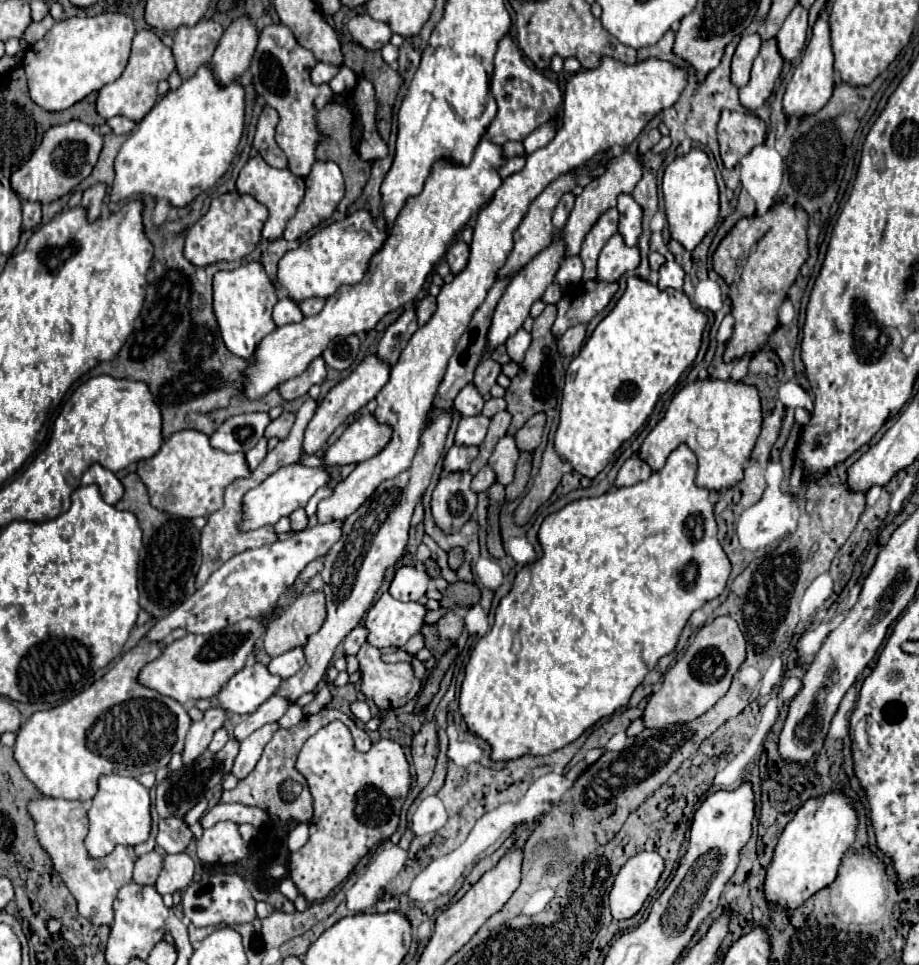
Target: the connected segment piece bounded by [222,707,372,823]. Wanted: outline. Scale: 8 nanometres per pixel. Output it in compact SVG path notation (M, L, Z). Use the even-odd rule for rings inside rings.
M326 707L326 709L322 709L316 715L304 717L294 727L278 729L276 735L272 737L272 741L264 747L264 753L262 753L256 769L246 779L238 781L238 785L232 791L224 791L222 803L234 803L234 801L238 801L238 803L244 803L244 805L254 805L254 807L264 809L268 815L278 817L284 823L310 821L310 817L312 817L312 795L308 791L308 785L306 785L304 777L294 769L294 761L296 761L302 745L306 743L306 739L312 737L316 731L320 731L324 725L328 725L328 723L332 723L336 719L342 721L350 729L358 751L368 751L370 749L372 743L370 743L368 733L362 727L358 727L354 719L350 719L348 715L344 715L344 713L336 711L336 709L328 709Z

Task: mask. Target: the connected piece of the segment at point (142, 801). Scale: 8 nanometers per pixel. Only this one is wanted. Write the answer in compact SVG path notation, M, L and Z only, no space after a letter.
M104 775L98 783L98 793L92 799L92 807L88 811L90 833L86 837L86 849L92 857L106 857L114 851L116 845L136 847L144 843L152 829L150 817L150 795L144 785L140 785L134 777L122 775Z

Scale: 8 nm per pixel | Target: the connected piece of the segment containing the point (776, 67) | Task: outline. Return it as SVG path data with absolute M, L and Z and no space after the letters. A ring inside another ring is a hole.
M772 37L766 43L762 43L762 49L754 59L752 77L748 85L740 89L740 103L744 103L744 107L748 109L758 109L770 97L774 83L780 77L782 65L784 59L778 51L778 41L776 37Z

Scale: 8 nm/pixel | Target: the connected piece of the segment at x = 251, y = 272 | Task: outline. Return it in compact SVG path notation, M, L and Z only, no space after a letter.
M252 261L232 271L218 271L214 275L214 311L222 331L222 339L234 355L250 359L258 343L276 329L276 323L272 319L276 301L276 287L272 285L260 261Z

